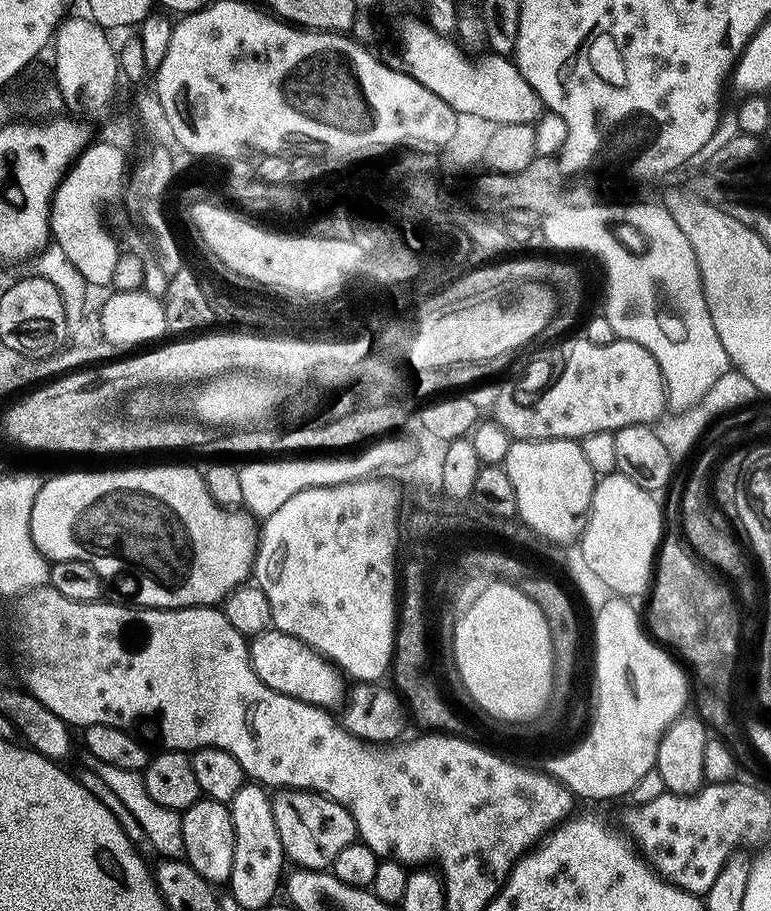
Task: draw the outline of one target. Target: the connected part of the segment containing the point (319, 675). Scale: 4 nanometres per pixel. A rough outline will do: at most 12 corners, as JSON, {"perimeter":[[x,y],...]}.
{"perimeter":[[269,628],[251,637],[259,680],[327,709],[346,680],[300,639]]}

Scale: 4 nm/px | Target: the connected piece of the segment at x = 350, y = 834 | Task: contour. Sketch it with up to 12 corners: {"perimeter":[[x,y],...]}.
{"perimeter":[[307,788],[271,793],[282,850],[296,868],[331,869],[357,843],[338,802]]}

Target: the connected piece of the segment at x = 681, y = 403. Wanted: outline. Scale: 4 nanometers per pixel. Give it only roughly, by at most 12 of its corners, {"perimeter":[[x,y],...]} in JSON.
{"perimeter":[[616,260],[604,316],[683,414],[730,371],[696,261]]}

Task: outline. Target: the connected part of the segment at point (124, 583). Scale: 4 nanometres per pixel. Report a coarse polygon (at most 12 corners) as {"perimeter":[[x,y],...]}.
{"perimeter":[[188,464],[64,472],[30,510],[49,561],[138,608],[216,606],[258,524]]}

